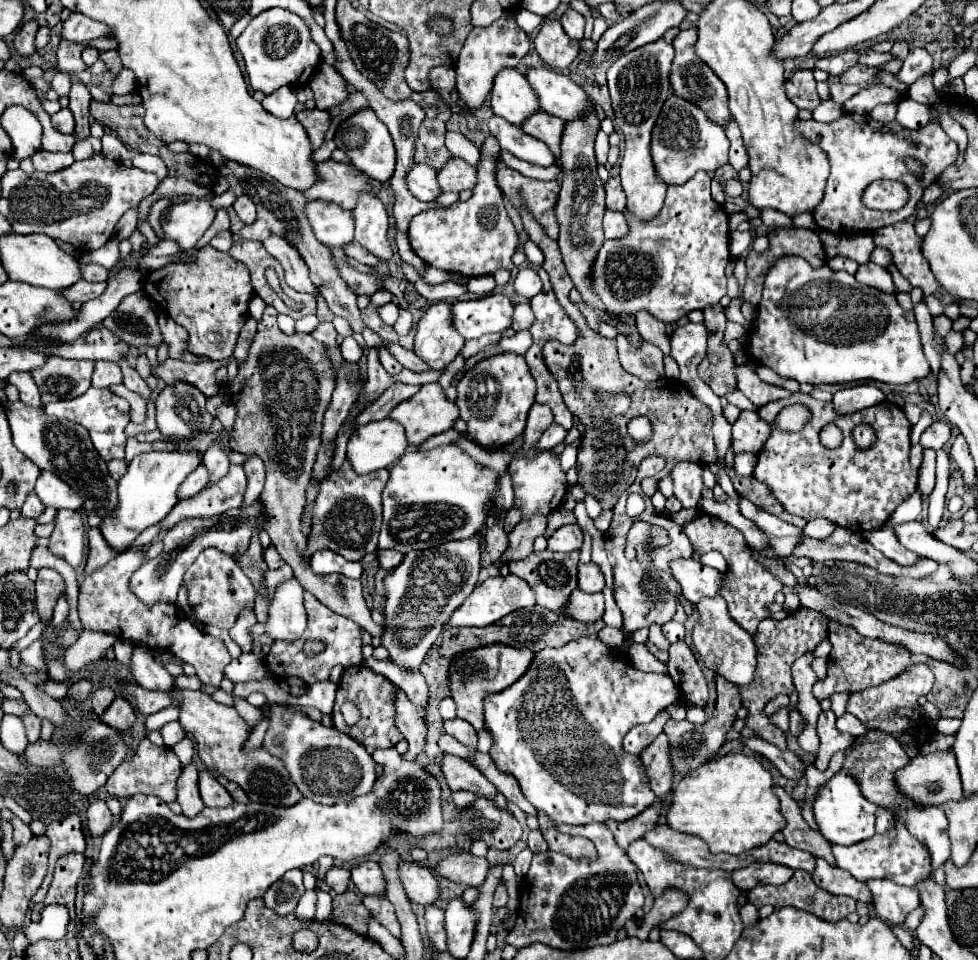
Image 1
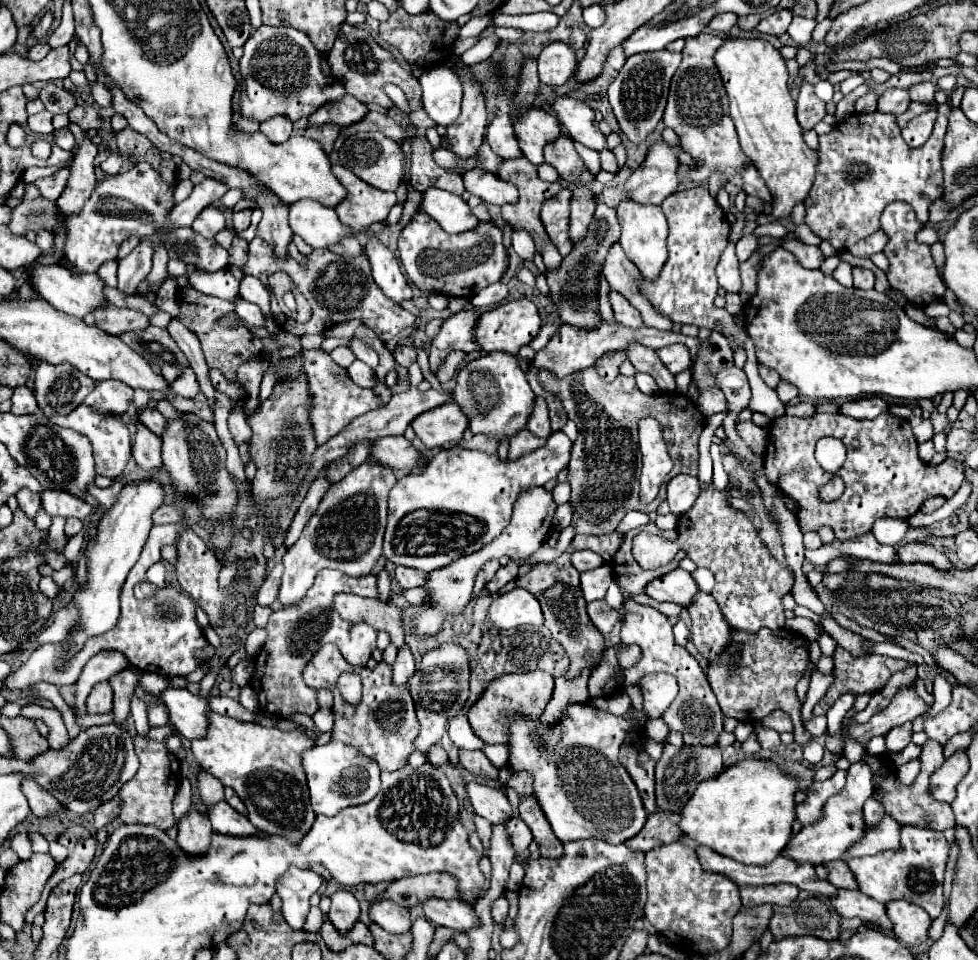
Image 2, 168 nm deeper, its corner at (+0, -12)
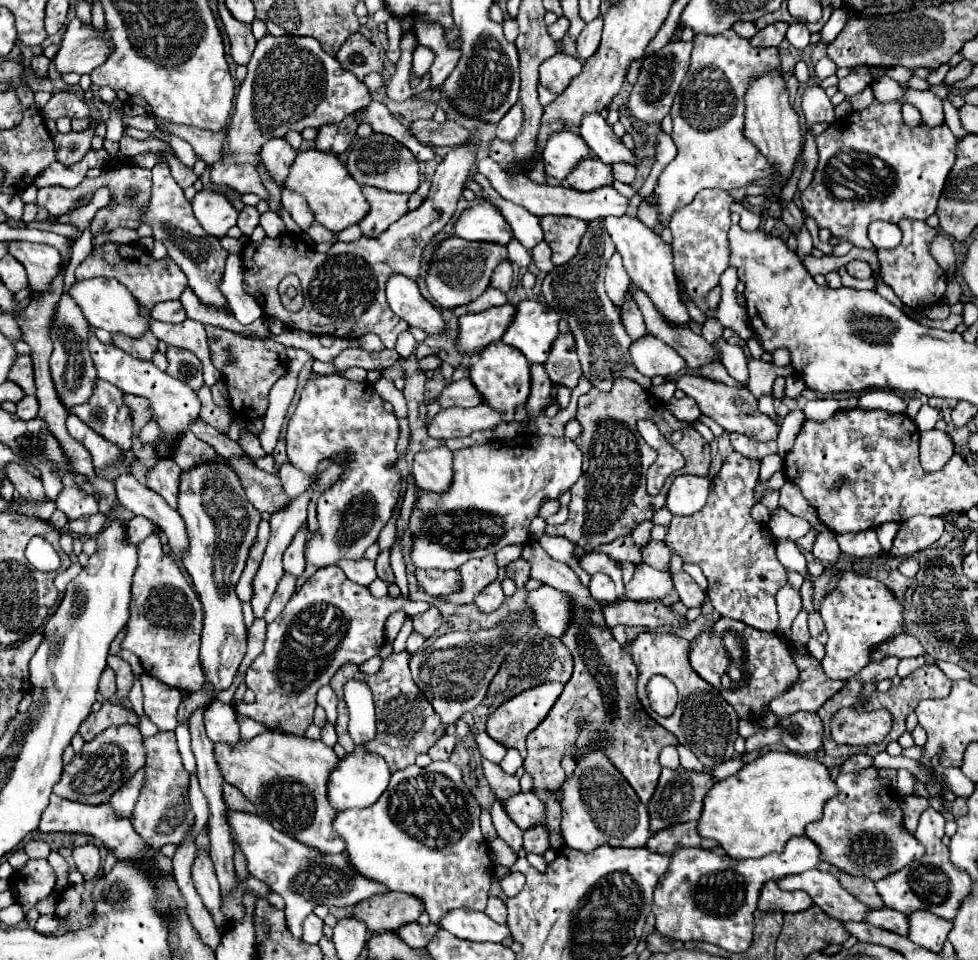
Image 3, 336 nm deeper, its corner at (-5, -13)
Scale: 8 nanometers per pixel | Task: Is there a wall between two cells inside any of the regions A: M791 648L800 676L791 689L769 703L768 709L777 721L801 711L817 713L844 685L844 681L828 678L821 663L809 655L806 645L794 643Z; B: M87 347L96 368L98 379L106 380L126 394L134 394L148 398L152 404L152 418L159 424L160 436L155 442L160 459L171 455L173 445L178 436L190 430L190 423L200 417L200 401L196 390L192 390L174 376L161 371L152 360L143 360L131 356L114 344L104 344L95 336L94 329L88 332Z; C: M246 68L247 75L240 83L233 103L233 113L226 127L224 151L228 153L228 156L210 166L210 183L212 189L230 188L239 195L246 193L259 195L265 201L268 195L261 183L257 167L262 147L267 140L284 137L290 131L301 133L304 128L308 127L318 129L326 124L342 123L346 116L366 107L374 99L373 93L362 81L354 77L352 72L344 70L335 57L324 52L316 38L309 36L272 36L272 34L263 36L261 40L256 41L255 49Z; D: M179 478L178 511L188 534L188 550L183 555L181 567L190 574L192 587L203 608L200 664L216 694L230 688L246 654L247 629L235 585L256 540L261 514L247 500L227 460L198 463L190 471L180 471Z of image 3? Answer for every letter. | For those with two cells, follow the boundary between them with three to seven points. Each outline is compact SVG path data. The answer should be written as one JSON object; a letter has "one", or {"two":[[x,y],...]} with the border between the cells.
{"A":"one","B":"one","C":"one","D":"one"}

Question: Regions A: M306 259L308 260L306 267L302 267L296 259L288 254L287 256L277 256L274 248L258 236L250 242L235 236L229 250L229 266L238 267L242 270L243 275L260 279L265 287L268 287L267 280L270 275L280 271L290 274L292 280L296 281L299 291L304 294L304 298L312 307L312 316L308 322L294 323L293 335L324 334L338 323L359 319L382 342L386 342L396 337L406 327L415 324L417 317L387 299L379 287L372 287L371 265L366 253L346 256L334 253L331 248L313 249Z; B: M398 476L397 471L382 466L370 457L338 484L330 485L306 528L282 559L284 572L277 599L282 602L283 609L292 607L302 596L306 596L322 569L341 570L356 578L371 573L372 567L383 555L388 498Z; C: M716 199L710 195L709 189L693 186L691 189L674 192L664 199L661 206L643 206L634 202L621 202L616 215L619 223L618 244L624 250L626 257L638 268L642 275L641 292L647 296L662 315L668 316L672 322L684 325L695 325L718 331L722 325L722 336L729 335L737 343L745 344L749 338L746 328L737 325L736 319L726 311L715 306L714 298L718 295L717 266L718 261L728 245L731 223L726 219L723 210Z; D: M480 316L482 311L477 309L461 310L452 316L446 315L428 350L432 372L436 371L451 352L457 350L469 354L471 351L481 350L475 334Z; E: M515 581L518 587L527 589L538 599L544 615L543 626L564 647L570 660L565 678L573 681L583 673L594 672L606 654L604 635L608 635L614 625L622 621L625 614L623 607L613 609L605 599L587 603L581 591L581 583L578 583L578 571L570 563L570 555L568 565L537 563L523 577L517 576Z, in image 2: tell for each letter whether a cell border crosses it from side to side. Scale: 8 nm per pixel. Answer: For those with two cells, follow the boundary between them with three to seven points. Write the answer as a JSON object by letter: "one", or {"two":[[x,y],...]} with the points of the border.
{"A":{"two":[[248,242],[246,261],[241,267],[242,269]]},"B":"one","C":{"two":[[661,206],[668,230],[667,258],[655,280],[642,278]]},"D":"one","E":{"two":[[587,603],[586,614],[603,635]]}}

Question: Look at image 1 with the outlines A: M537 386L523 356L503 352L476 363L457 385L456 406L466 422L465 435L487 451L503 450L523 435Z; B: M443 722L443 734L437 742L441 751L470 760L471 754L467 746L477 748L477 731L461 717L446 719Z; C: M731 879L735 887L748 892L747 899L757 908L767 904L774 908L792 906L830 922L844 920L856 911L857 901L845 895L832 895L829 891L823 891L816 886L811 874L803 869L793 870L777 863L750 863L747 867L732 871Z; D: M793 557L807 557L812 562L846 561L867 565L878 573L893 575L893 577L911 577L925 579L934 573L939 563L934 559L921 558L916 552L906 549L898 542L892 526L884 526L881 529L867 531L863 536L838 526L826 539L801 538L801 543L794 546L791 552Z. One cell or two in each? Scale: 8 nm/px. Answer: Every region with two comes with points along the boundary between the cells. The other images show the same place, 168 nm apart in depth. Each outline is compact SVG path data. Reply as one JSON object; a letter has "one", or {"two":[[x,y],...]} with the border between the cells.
{"A":"one","B":{"two":[[443,733],[446,732],[467,745]]},"C":{"two":[[794,870],[786,882],[781,884],[757,884],[748,892]]},"D":{"two":[[862,536],[888,558],[904,566],[911,566],[920,559]]}}

